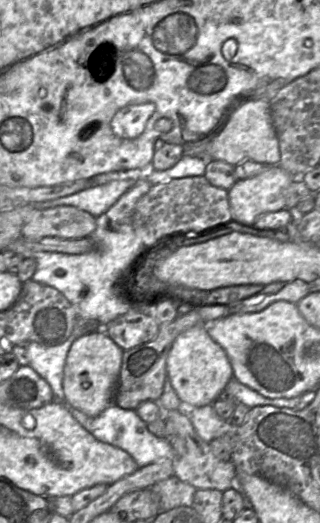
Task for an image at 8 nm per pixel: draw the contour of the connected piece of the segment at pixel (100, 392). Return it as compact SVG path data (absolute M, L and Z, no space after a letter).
M94 331L77 338L67 354L63 390L65 400L90 417L100 415L114 400L124 350L104 331Z

